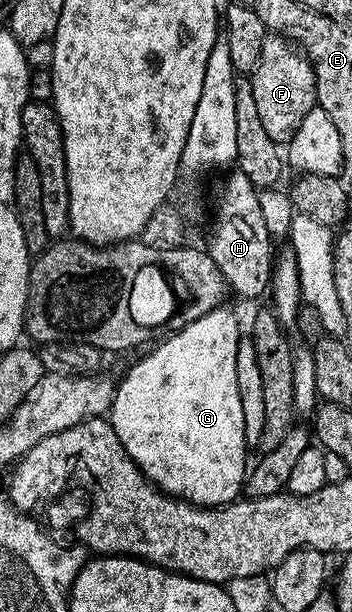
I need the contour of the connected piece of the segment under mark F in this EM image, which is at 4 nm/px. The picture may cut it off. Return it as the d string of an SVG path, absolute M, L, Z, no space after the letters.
M268 36L262 44L262 56L258 56L258 64L250 77L258 117L262 119L270 140L278 144L291 142L294 132L298 132L298 124L306 120L306 112L310 112L318 104L316 77L311 62L289 39Z

